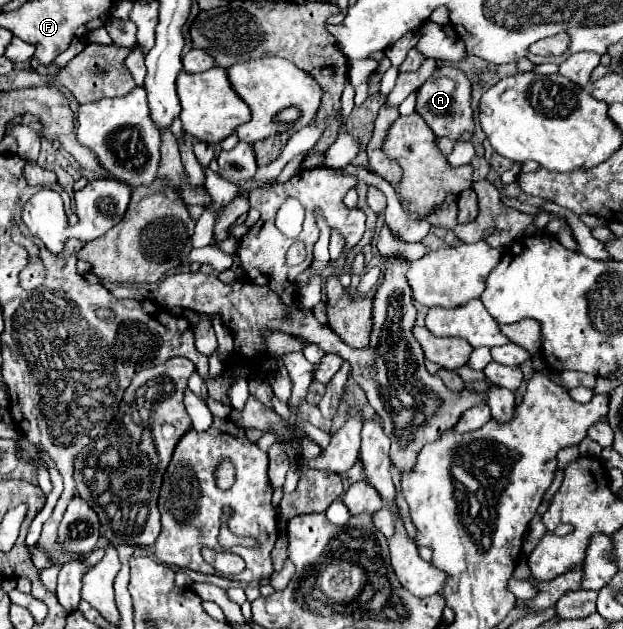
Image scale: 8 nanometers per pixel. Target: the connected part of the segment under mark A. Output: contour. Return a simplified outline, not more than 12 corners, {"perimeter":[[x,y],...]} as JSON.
{"perimeter":[[439,68],[417,90],[435,136],[475,130],[469,78]]}

